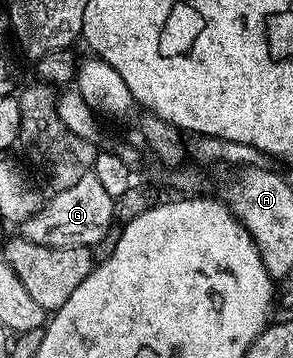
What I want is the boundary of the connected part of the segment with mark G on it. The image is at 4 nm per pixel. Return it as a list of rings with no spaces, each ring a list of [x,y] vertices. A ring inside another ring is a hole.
[[[89,173],[86,177],[81,177],[79,181],[74,181],[74,185],[70,185],[70,189],[56,191],[53,196],[52,200],[48,199],[39,211],[34,212],[29,219],[22,223],[23,238],[30,240],[31,243],[47,247],[91,248],[113,230],[116,218],[116,200],[110,197],[110,193],[106,193],[106,188],[98,182],[96,175]]]

